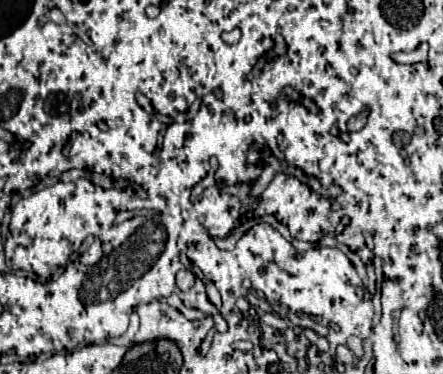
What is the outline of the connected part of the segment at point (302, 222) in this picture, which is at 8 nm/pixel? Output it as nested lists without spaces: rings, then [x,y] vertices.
[[[276,176],[270,184],[270,188],[264,190],[264,194],[254,202],[254,208],[250,212],[250,216],[266,216],[266,214],[274,214],[278,216],[278,220],[282,220],[290,232],[298,232],[298,240],[304,242],[318,242],[322,236],[326,236],[328,232],[334,232],[334,224],[330,220],[332,214],[332,204],[330,200],[322,200],[320,196],[316,196],[306,184],[302,184],[300,180],[292,178],[292,176]]]

